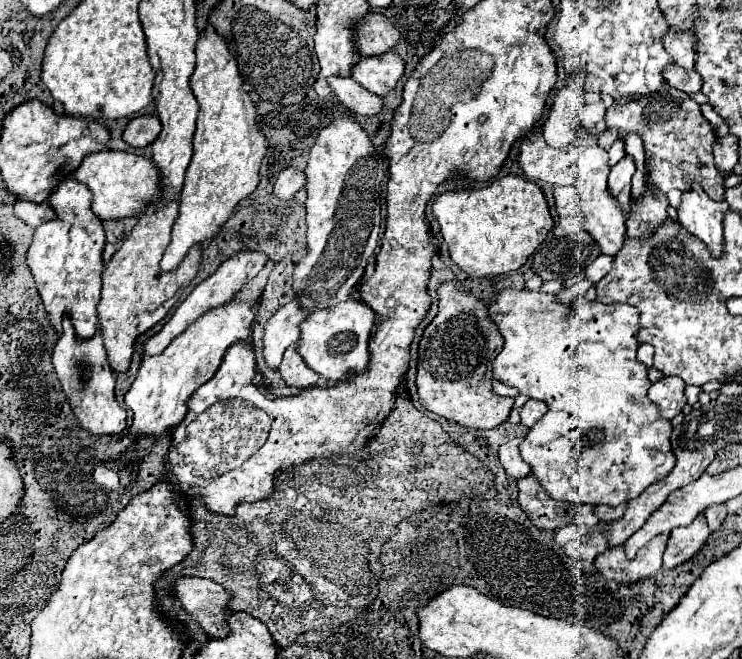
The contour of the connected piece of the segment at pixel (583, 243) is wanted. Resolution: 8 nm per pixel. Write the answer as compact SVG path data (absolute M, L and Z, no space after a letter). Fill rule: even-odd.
M588 232L572 234L566 238L550 238L534 254L532 272L544 280L568 280L578 268L586 268L594 258L594 248L598 244Z

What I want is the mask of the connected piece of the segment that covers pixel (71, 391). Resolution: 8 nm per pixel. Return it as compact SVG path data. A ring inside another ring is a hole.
M64 318L62 328L64 328L64 334L54 346L52 362L54 362L54 370L58 374L58 380L62 384L62 392L66 394L70 408L74 410L74 418L76 418L78 426L82 430L88 430L94 436L120 434L126 428L126 412L118 406L118 402L114 398L116 374L108 366L106 350L104 350L104 344L102 344L102 332L98 330L98 334L90 340L78 340L74 336L74 328L70 324L70 318ZM80 366L90 368L88 380L80 378Z

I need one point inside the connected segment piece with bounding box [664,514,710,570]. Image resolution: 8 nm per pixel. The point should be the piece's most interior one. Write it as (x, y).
(684, 542)

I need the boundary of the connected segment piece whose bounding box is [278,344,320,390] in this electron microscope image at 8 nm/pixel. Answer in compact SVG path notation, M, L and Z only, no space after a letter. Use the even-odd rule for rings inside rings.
M296 344L290 346L280 362L280 368L278 368L282 380L286 382L286 386L292 386L292 388L310 388L310 386L316 386L320 376L310 370L304 360L298 356L296 352Z

